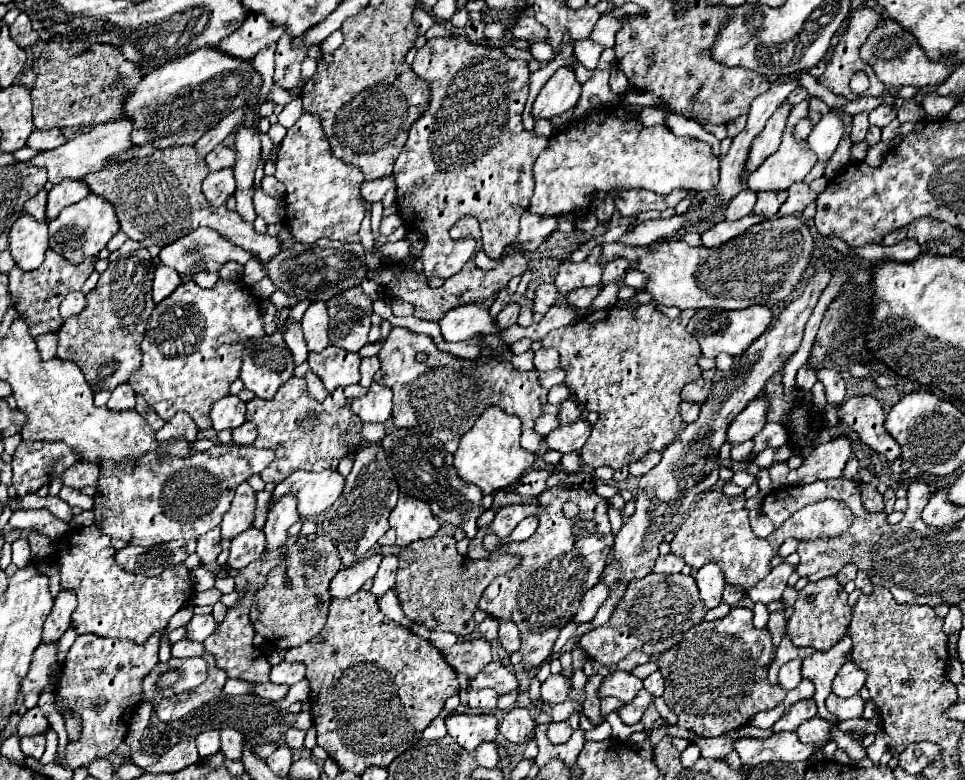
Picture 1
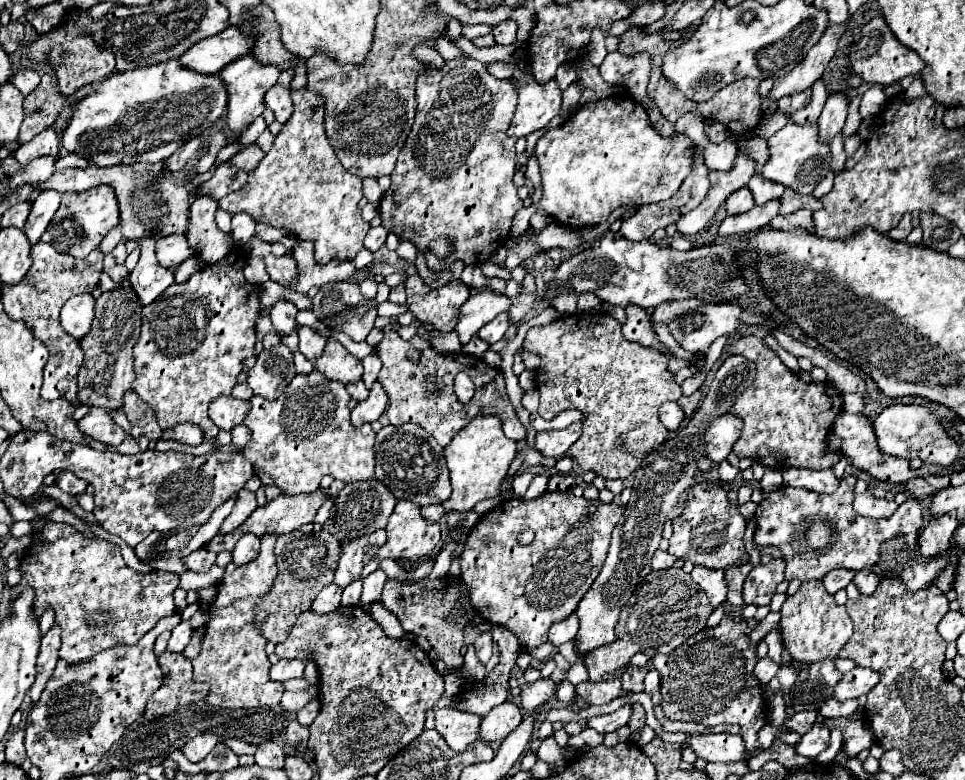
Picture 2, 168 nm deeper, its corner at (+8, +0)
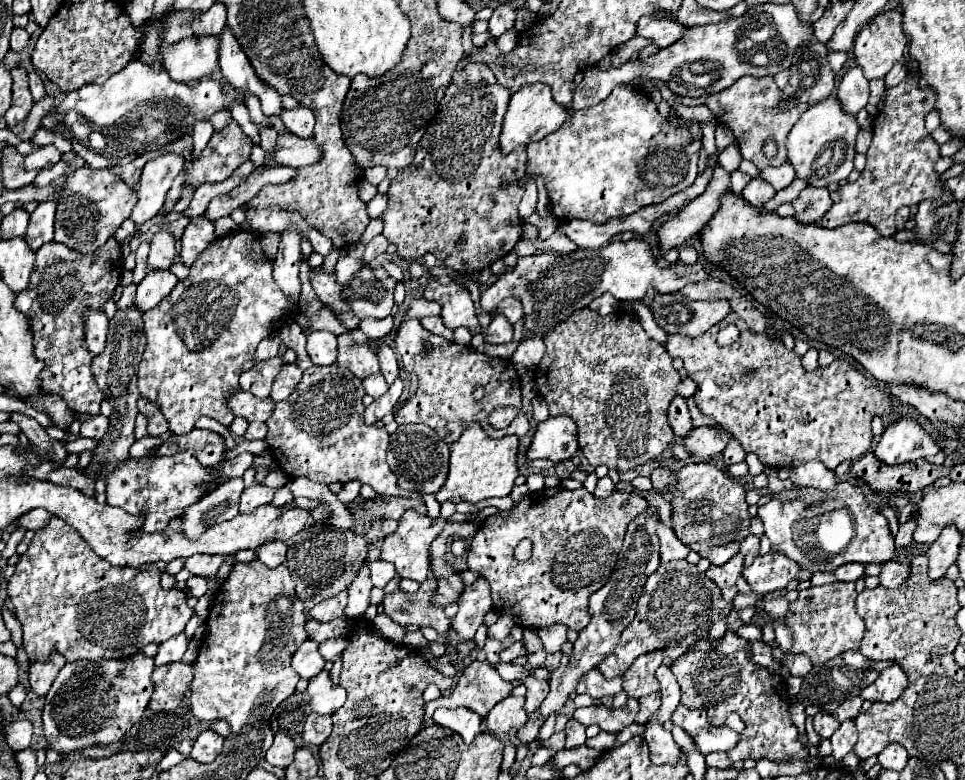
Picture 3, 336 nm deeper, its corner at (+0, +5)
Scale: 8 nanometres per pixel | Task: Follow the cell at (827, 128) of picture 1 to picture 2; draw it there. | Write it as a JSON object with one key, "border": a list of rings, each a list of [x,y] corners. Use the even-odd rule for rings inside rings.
{"border":[[[833,93],[827,97],[823,113],[819,117],[819,139],[823,143],[831,143],[831,139],[841,133],[847,119],[849,99],[843,93]]]}

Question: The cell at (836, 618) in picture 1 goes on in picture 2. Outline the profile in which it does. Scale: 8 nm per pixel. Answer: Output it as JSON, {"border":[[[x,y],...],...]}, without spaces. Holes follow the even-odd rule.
{"border":[[[807,581],[799,587],[799,591],[781,607],[781,637],[787,651],[797,661],[821,661],[821,659],[835,659],[841,647],[853,635],[853,623],[843,605],[837,605],[833,595],[827,593],[823,581]]]}

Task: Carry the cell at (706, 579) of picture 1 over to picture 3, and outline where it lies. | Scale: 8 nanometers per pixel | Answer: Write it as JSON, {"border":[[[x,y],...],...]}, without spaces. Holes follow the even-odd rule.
{"border":[[[737,554],[735,558],[725,562],[723,566],[709,566],[709,570],[705,574],[707,574],[707,578],[711,578],[721,588],[723,598],[727,602],[733,602],[733,598],[737,596],[735,580],[741,572],[743,572],[743,562],[741,562],[741,554]]]}

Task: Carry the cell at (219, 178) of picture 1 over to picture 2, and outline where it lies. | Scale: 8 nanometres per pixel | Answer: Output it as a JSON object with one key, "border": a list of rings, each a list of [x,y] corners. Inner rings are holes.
{"border":[[[209,195],[197,197],[189,209],[189,231],[185,233],[189,245],[197,247],[199,259],[205,263],[217,263],[223,259],[233,247],[233,239],[229,233],[223,233],[215,225],[217,201]]]}

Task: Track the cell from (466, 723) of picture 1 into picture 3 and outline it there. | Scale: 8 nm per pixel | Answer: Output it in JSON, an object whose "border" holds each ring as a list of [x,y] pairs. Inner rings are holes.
{"border":[[[437,708],[433,714],[433,722],[457,732],[467,744],[471,744],[481,730],[481,716],[473,714],[469,708]]]}

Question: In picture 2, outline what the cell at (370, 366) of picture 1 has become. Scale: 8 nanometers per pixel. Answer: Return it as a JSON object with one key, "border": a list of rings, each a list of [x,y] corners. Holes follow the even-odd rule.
{"border":[[[371,353],[371,355],[367,355],[367,357],[363,359],[363,367],[365,367],[363,381],[365,381],[367,389],[371,389],[371,387],[373,387],[373,383],[377,381],[379,371],[381,371],[381,359],[379,359],[375,353]]]}

